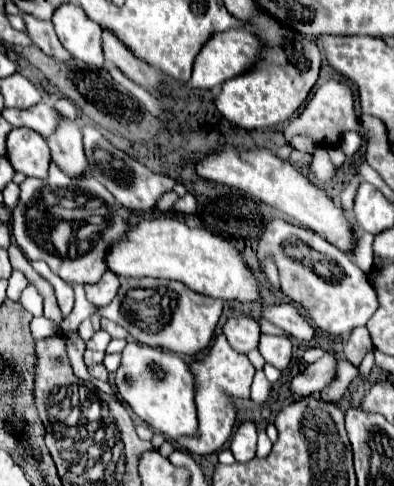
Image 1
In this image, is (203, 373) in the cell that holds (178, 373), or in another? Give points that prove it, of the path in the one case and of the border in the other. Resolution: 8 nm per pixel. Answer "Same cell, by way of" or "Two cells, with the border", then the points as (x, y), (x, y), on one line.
Two cells, with the border (174, 442), (178, 438), (185, 437), (185, 435), (194, 435), (198, 429), (197, 408), (194, 402), (195, 382), (189, 362)

